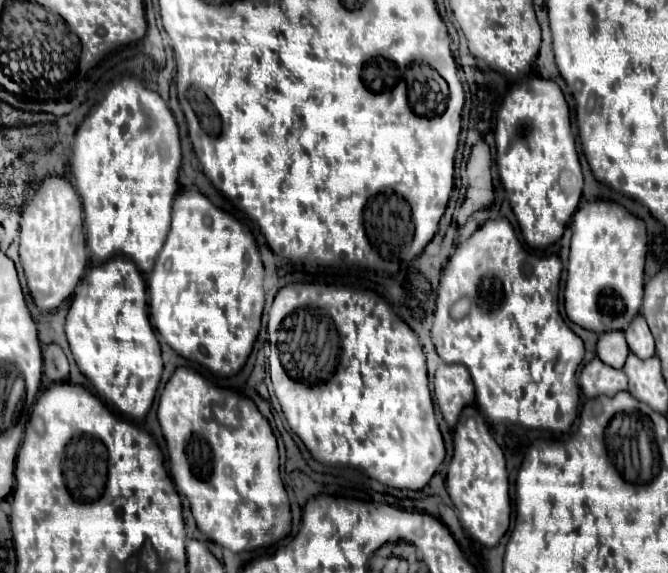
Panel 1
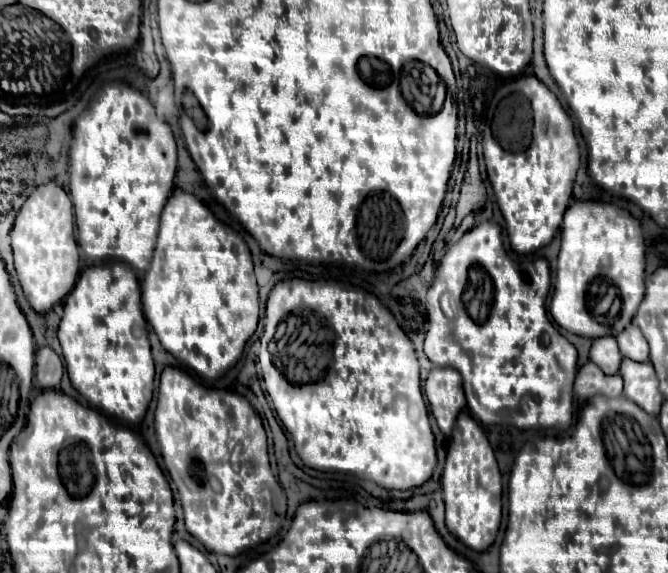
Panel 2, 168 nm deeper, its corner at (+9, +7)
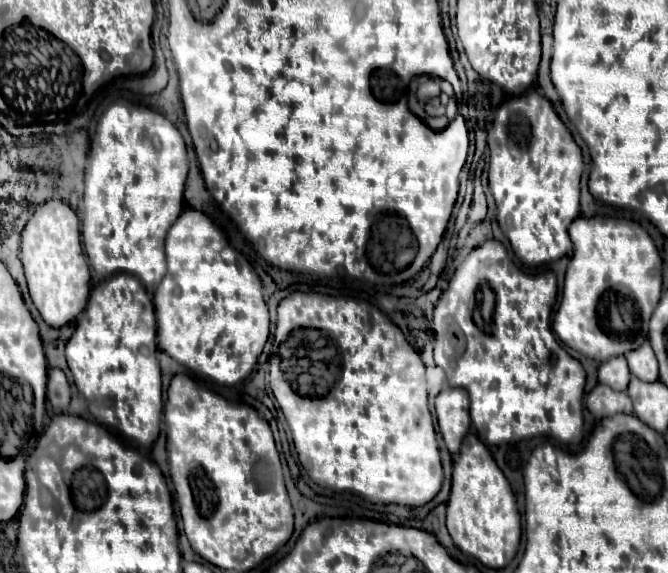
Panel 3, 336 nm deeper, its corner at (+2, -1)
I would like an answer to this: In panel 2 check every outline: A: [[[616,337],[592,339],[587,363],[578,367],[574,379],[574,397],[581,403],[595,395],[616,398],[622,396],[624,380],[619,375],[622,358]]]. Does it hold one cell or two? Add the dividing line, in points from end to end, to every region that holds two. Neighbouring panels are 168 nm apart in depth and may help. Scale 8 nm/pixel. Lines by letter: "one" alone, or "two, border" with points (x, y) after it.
A: two, border (590, 359), (606, 374), (618, 373)

